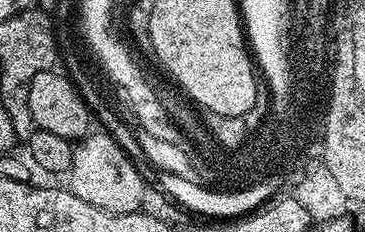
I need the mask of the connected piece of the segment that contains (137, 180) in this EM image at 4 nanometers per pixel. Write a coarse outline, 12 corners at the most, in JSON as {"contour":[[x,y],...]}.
{"contour":[[111,135],[74,147],[68,190],[104,209],[143,210],[147,184]]}

